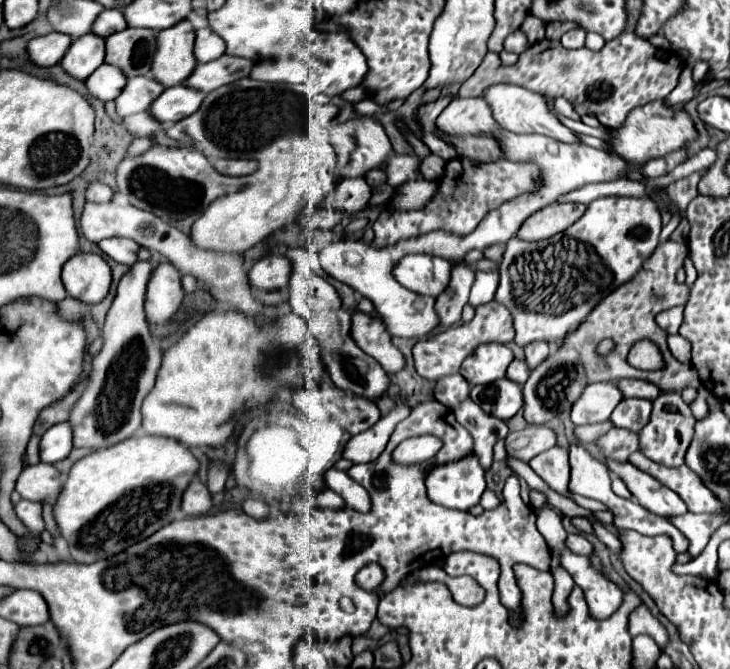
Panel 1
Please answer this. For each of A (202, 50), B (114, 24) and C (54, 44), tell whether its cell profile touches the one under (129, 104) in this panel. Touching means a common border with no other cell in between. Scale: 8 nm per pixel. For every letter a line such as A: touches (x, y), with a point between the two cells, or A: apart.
A: apart
B: apart
C: apart

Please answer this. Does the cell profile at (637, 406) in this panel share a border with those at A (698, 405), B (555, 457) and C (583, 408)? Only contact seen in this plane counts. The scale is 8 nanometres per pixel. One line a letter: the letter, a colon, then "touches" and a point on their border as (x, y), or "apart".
A: apart
B: apart
C: touches (614, 408)

